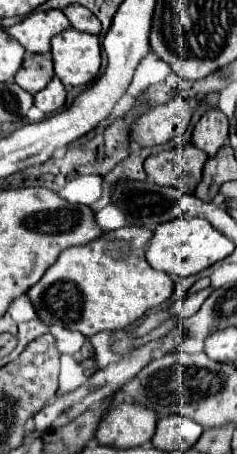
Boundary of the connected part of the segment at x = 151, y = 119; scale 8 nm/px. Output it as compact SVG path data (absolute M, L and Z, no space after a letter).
M173 98L167 104L153 106L147 114L133 122L133 142L137 142L139 146L169 142L173 136L185 132L193 108L195 100L185 98Z

